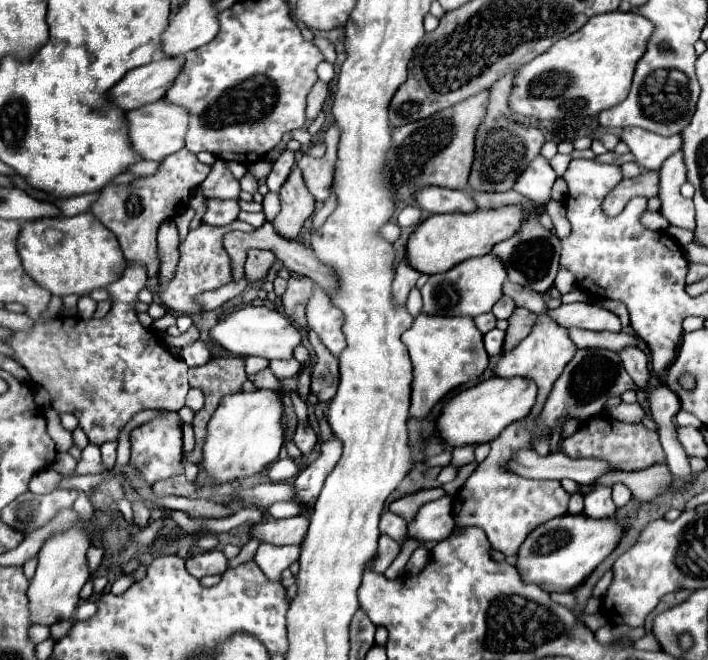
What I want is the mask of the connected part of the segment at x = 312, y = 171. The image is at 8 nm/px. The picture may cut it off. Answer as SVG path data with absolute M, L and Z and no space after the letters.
M331 125L325 131L325 143L327 143L327 153L321 159L301 159L307 187L313 193L313 197L321 203L325 203L327 197L331 195L333 165L337 163L337 125Z

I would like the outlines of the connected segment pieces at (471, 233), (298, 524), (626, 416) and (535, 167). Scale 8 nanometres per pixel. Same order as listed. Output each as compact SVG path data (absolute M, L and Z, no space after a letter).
M503 207L503 209L477 209L475 213L449 213L449 215L431 215L425 221L421 221L415 231L411 233L405 257L409 257L409 265L419 269L423 275L435 275L445 273L453 265L487 255L499 241L505 241L511 237L523 221L525 213L519 207Z
M297 515L289 519L263 521L251 529L251 535L261 539L261 543L301 545L305 537L305 529L309 529L309 519L305 515Z
M619 403L613 407L605 407L605 413L617 421L625 423L639 423L645 415L645 409L639 403Z
M537 157L525 169L525 173L521 173L521 177L517 179L513 189L519 191L521 195L529 197L537 205L545 205L551 199L551 187L555 183L555 179L557 179L557 175L555 175L551 163L545 157Z

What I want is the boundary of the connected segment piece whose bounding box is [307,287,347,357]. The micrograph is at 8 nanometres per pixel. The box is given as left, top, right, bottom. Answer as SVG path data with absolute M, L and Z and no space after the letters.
M317 287L317 293L309 297L307 305L307 325L321 337L325 347L339 357L345 349L345 335L343 335L343 319L345 315L329 301L329 295Z

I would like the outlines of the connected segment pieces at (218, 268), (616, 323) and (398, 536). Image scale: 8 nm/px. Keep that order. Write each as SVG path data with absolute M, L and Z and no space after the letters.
M233 221L231 225L225 227L213 227L207 223L201 223L197 229L191 229L185 243L179 247L181 251L181 259L177 265L177 271L173 275L173 279L169 283L159 283L157 285L157 297L159 301L175 311L175 313L185 313L185 315L197 315L201 313L201 305L197 305L195 297L205 293L205 291L215 291L225 283L233 281L233 273L231 273L231 257L225 251L223 245L223 235L229 231L253 231L253 225L243 223L243 221Z
M597 303L561 305L549 313L561 327L581 327L589 331L621 331L621 321L615 313Z
M385 511L385 513L381 515L379 529L381 529L381 533L393 537L399 545L403 545L403 543L409 539L409 535L407 535L407 523L401 521L401 517L397 517L397 515L391 513L391 511Z

